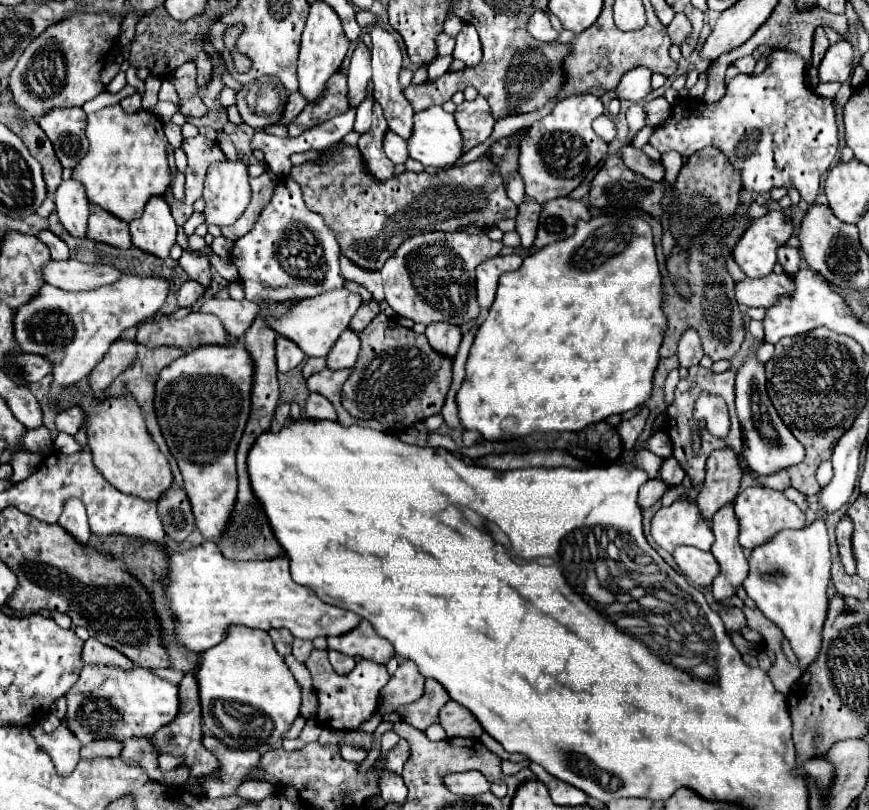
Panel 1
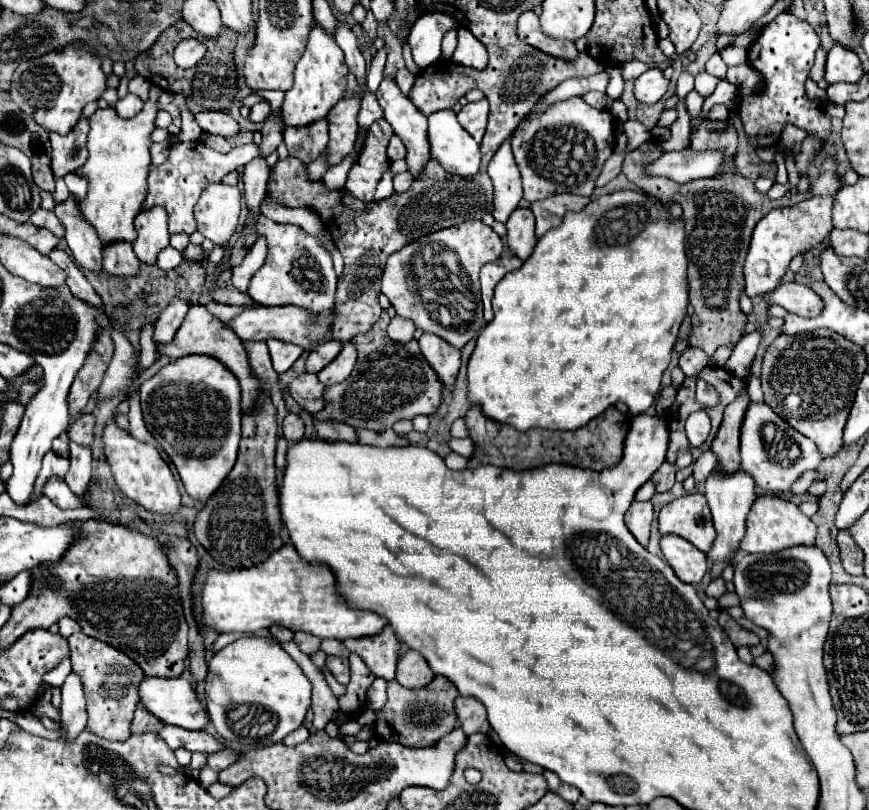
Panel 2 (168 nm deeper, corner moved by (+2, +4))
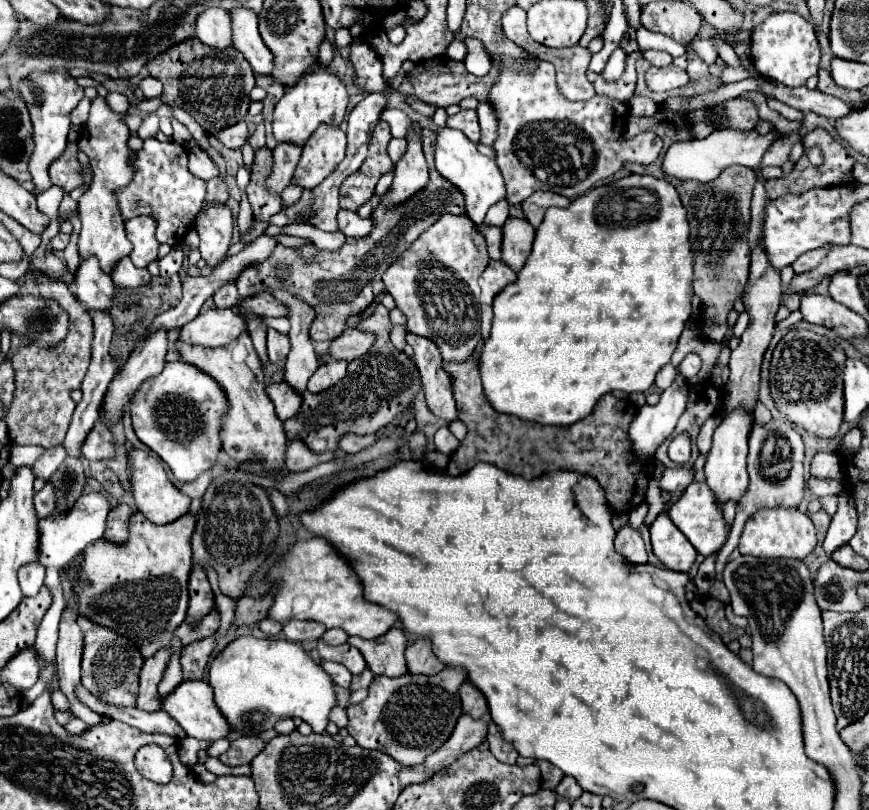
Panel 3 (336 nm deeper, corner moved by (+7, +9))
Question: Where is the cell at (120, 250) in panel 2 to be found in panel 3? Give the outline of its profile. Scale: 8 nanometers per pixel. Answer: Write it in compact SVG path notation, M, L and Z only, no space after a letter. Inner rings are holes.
M124 256L122 260L118 260L110 276L118 288L128 288L128 290L138 290L150 280L150 272L146 268L136 268L130 256Z

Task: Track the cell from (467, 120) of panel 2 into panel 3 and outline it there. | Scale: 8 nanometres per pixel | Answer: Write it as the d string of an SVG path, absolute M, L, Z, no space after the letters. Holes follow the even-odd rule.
M460 110L454 116L448 116L448 126L462 130L468 138L472 138L474 142L478 142L480 138L480 126L478 126L478 116L476 110Z

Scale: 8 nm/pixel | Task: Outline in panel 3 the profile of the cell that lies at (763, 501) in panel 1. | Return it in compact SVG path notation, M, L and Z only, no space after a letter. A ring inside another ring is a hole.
M760 508L746 520L746 526L740 536L738 550L740 554L760 556L760 558L806 558L816 546L816 528L808 514L802 514L798 508Z

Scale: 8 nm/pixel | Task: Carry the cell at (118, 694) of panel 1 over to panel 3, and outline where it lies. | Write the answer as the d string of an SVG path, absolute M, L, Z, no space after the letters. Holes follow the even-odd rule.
M184 680L170 694L162 696L160 700L162 700L162 710L168 712L192 738L218 740L218 738L228 736L230 732L224 716L220 716L220 710L216 708L212 700L212 688L204 680Z

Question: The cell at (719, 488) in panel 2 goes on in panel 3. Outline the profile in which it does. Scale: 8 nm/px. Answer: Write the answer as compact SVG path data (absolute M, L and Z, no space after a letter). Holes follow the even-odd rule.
M738 408L730 416L726 416L714 432L714 442L704 464L704 474L706 474L706 484L714 492L714 498L720 508L730 500L738 502L748 490L750 480L746 472L746 454L748 454L748 432L750 432L752 422L754 422L754 416Z

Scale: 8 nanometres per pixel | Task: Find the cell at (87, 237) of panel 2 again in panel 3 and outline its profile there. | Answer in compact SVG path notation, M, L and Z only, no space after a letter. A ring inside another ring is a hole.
M96 256L80 260L80 266L74 276L74 286L76 298L86 308L98 308L108 312L114 296L114 284L112 278L106 272L102 272Z

